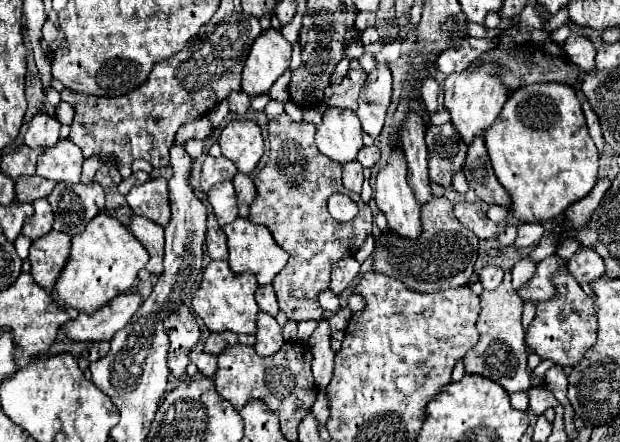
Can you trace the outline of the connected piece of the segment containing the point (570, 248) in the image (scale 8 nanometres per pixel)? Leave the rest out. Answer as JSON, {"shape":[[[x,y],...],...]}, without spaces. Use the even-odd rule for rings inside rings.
{"shape":[[[570,237],[570,239],[566,239],[566,241],[562,241],[560,243],[560,247],[558,247],[558,251],[556,251],[556,255],[558,257],[562,257],[564,261],[568,261],[574,253],[576,253],[576,249],[580,247],[580,241],[576,241],[576,237]]]}

